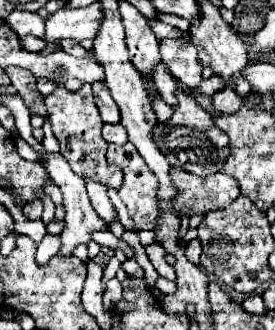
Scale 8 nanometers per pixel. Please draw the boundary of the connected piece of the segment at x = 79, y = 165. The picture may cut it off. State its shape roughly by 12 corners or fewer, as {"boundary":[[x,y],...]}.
{"boundary":[[90,83],[44,101],[60,153],[80,177],[118,189]]}

